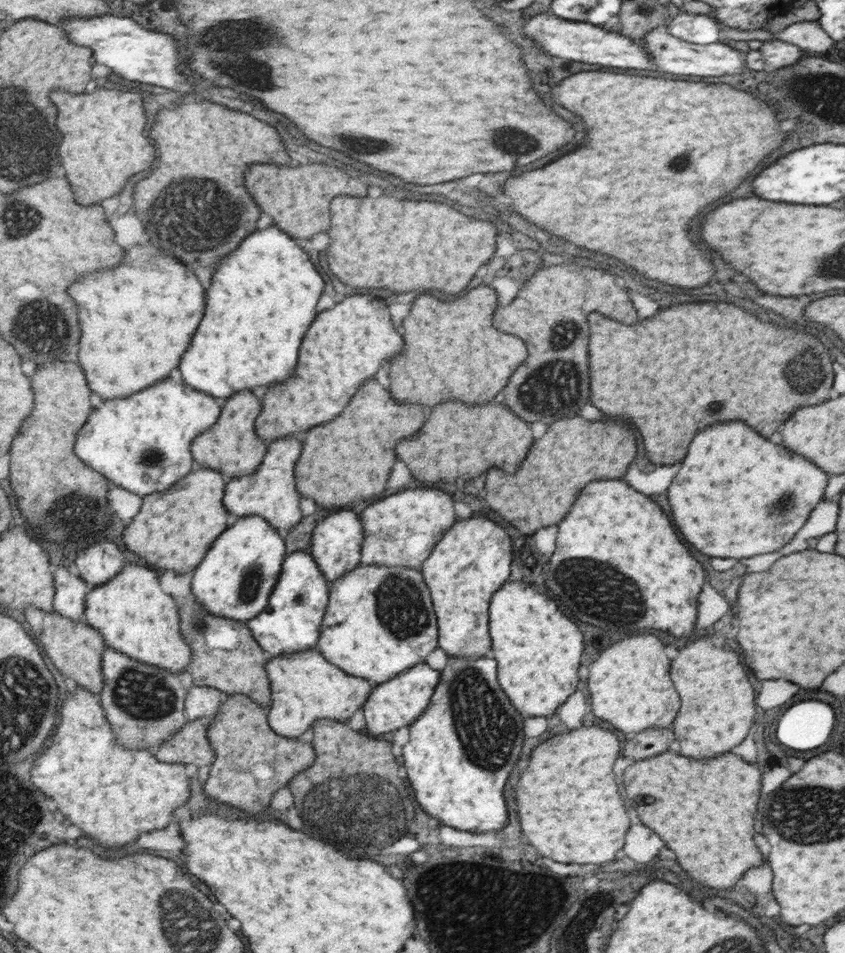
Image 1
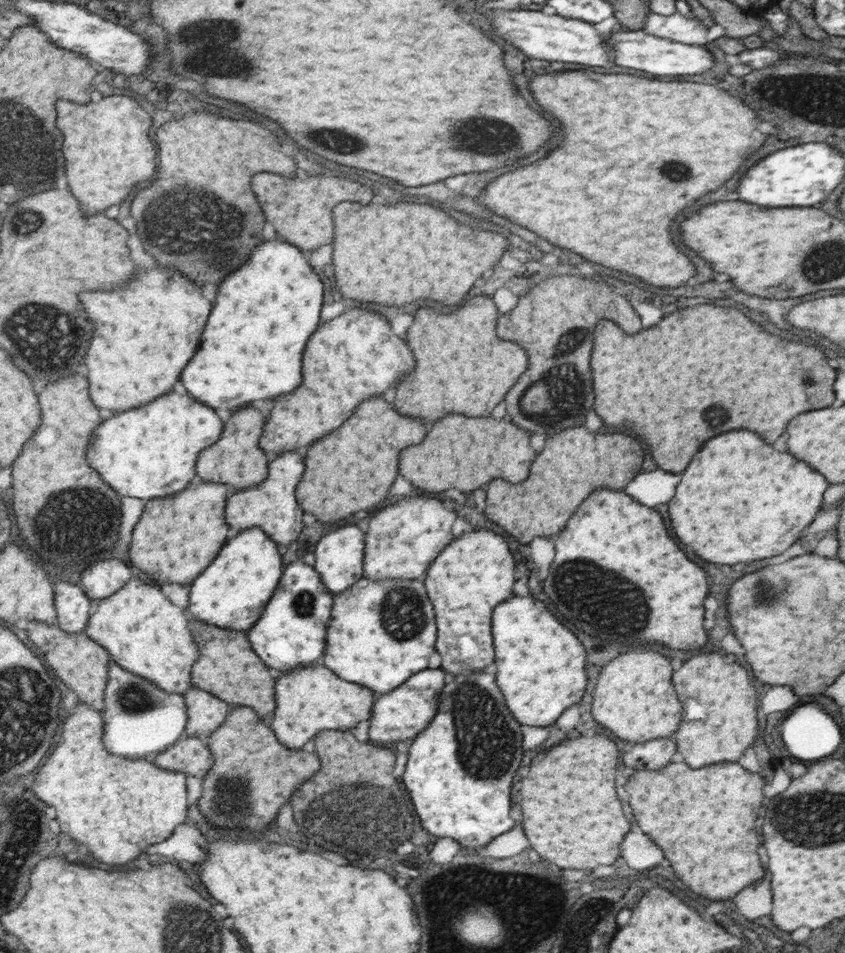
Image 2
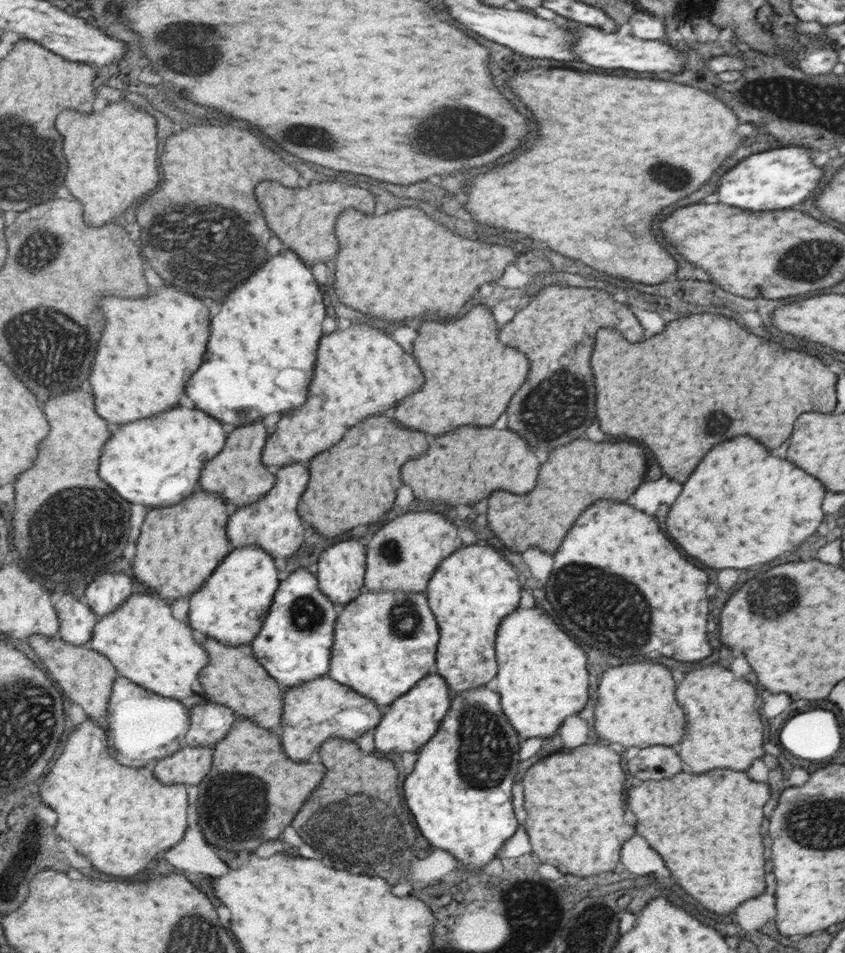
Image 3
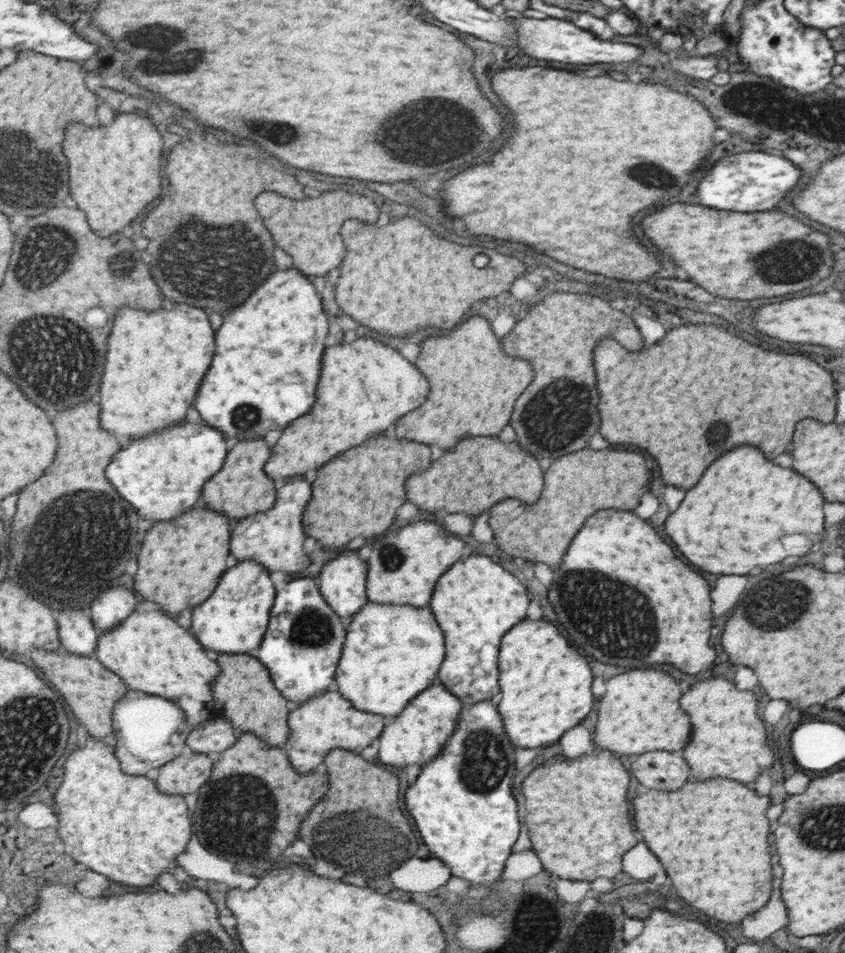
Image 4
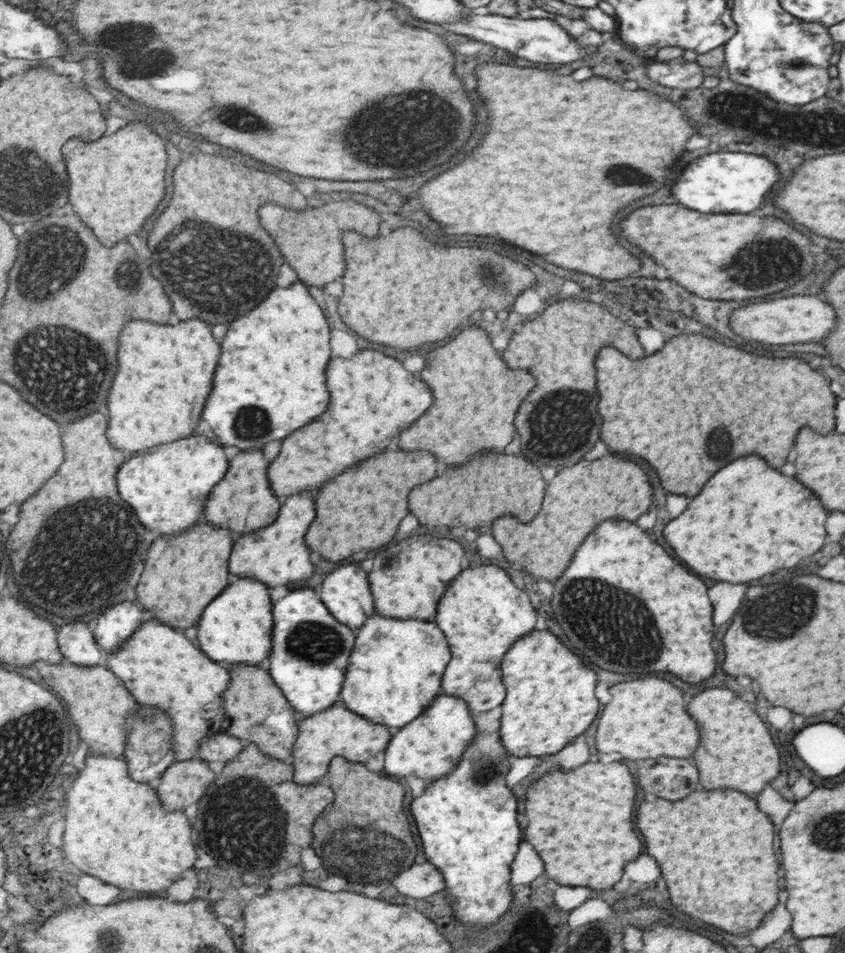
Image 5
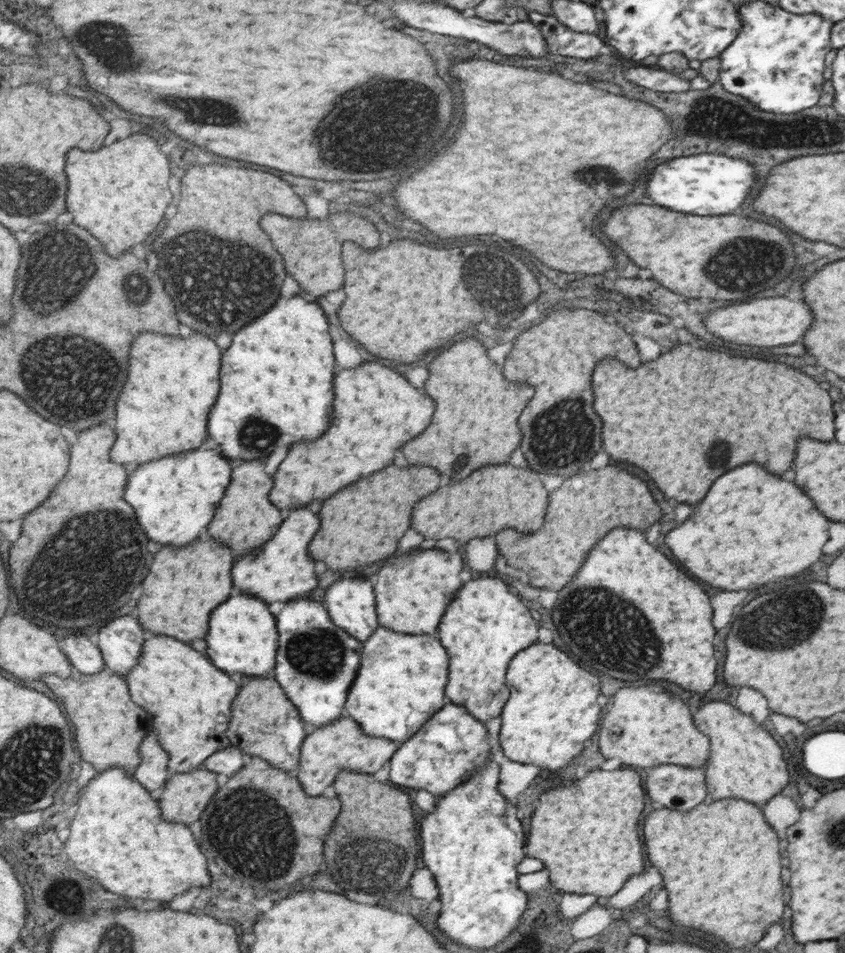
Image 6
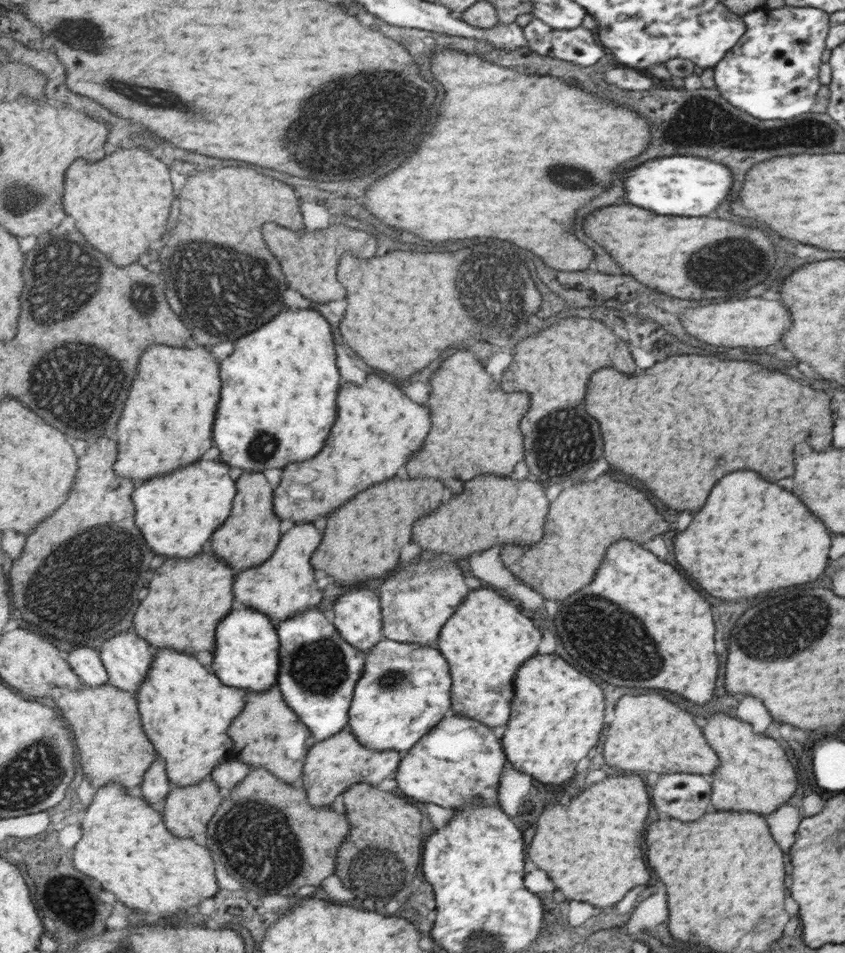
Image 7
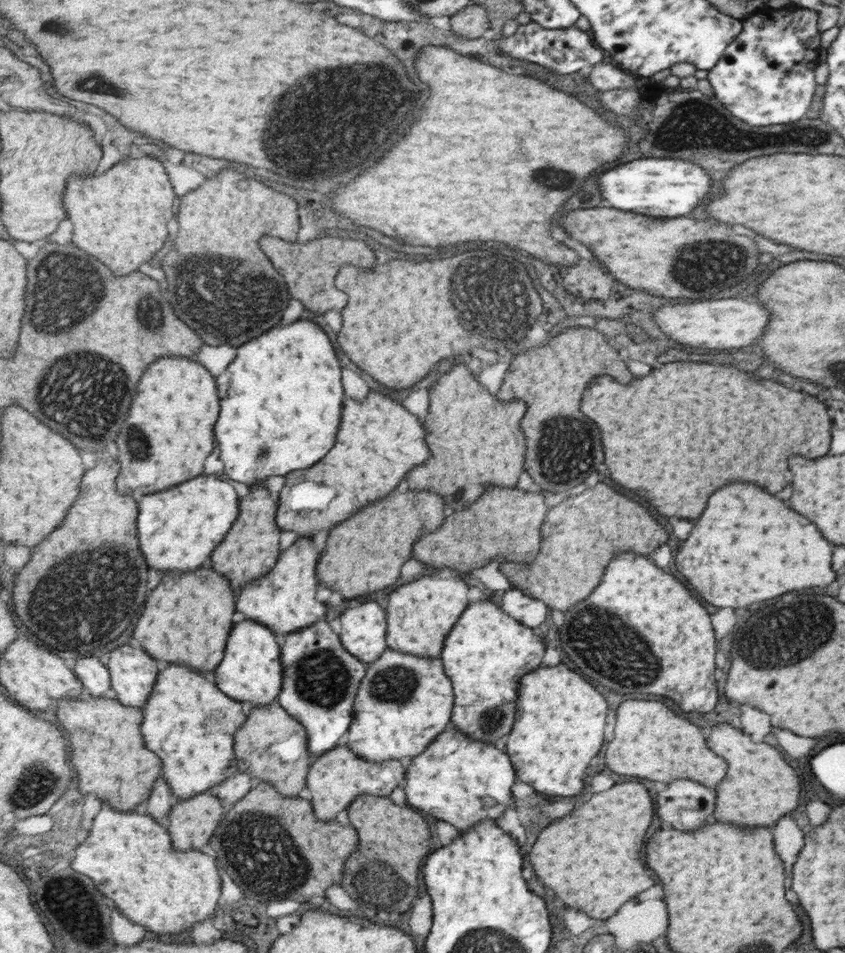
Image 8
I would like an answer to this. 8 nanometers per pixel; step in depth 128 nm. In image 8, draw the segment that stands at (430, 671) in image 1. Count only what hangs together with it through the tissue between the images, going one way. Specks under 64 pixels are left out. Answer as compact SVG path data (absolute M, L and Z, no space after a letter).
M448 728L430 748L411 760L402 787L408 806L452 824L460 833L482 820L499 819L514 806L513 787L518 776L504 752L498 752L490 742L474 742L464 734L450 732L454 728Z

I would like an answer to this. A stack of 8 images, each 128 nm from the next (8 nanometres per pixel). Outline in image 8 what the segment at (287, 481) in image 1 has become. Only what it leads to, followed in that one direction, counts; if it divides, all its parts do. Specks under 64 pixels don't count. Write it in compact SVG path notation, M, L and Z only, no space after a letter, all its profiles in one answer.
M310 538L300 540L282 556L278 568L274 568L270 576L246 586L244 594L240 596L238 610L250 616L252 620L270 626L274 632L285 637L302 628L318 624L328 614L328 606L318 600L318 586L320 586L316 572L318 560L320 554L314 550L314 540Z

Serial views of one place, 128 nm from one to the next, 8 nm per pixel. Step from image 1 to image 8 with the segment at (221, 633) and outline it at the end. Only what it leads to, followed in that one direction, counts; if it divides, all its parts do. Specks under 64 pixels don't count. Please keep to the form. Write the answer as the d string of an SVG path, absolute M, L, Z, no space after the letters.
M278 700L268 706L251 707L244 728L238 730L237 756L240 768L254 778L271 782L284 796L307 795L313 760L309 730Z

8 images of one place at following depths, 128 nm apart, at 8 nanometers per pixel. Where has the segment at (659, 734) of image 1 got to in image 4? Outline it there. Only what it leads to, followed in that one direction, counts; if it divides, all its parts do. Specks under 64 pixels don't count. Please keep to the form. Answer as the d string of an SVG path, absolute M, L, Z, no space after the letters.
M651 750L634 756L630 770L634 772L636 780L646 788L674 792L686 784L691 768L681 753Z

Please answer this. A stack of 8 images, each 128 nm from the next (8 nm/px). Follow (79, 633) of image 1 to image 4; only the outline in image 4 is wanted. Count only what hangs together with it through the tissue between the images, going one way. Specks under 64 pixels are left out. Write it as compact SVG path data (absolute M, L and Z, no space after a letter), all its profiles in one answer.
M62 646L60 651L41 648L34 654L37 665L50 678L52 686L67 699L78 722L83 723L91 736L100 740L115 741L115 708L129 693L129 684L113 669L108 668L98 656L74 654Z

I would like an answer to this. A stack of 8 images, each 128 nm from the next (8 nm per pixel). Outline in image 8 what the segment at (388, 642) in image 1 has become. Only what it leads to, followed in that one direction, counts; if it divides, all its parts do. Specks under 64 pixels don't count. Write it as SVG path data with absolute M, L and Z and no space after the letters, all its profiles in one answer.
M387 648L378 664L368 664L370 676L361 680L352 730L345 739L359 757L370 762L416 758L444 732L450 722L454 696L443 662Z

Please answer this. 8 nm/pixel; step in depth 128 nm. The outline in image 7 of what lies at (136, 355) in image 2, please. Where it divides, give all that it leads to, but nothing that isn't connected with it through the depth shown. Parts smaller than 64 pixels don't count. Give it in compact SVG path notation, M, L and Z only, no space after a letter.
M152 346L142 358L142 368L130 394L124 418L120 422L120 460L118 472L141 485L156 476L178 471L182 466L198 462L210 448L214 448L214 424L222 400L220 364L210 350Z

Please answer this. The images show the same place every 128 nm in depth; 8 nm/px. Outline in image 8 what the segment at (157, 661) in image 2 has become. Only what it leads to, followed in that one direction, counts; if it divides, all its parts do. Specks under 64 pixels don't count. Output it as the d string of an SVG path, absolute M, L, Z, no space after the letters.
M170 666L162 672L150 702L143 709L145 723L142 725L147 744L154 752L166 760L166 778L170 780L173 792L184 800L200 796L222 784L226 778L236 776L239 772L239 762L236 760L237 746L236 732L246 724L249 719L249 705L240 700L234 700L229 693L222 692L214 682L206 676L192 672L186 666Z

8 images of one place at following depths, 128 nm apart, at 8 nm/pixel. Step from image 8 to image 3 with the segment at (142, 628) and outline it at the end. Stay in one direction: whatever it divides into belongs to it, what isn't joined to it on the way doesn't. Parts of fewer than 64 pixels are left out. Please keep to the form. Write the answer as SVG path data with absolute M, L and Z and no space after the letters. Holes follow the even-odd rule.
M196 492L176 506L152 509L140 538L138 562L134 566L138 580L148 582L168 600L180 600L200 592L210 576L230 554L229 521L233 508L220 492ZM156 510L156 516L154 516ZM156 526L156 530L154 530ZM156 538L156 544L154 544Z

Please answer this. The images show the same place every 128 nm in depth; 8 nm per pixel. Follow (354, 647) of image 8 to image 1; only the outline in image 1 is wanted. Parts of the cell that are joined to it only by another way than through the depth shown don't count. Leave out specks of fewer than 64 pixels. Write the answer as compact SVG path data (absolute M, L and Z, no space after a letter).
M342 510L318 522L314 529L312 554L317 557L322 572L329 577L329 582L336 582L349 572L356 570L360 564L360 548L364 538L362 524L358 522L358 514L352 510Z

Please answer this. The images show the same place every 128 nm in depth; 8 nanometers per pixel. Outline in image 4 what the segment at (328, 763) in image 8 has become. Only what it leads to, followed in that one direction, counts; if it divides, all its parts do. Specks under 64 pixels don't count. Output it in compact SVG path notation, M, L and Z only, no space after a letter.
M336 686L309 702L303 702L294 710L296 712L292 712L290 717L294 731L285 749L297 771L305 774L313 772L320 764L326 764L327 756L335 748L346 748L361 754L373 740L380 738L387 721L373 712L362 712Z

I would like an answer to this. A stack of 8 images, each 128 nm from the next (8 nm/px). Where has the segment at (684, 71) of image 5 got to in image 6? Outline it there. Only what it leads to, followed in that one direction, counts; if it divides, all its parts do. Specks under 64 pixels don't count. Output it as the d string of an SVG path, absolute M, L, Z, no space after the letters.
M658 66L652 68L630 68L626 70L626 80L656 92L684 92L690 90L690 80L678 77L679 73L668 72Z

